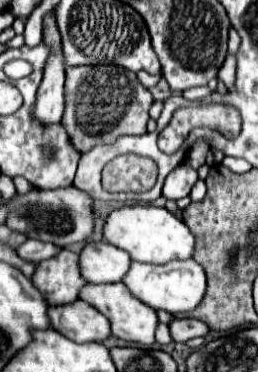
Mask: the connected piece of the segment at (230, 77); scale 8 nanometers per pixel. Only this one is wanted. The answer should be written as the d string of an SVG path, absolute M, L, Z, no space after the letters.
M228 51L224 63L222 63L220 71L218 71L218 77L226 83L226 87L232 87L232 83L234 83L234 55L230 51Z

